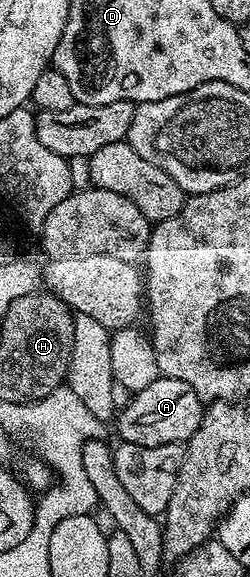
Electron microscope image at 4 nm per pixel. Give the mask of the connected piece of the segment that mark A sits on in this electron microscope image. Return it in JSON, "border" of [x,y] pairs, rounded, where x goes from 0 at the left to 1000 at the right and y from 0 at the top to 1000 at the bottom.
{"border":[[[632,652],[572,676],[524,688],[528,695],[468,716],[480,766],[512,764],[564,775],[644,775],[676,768],[732,771],[788,747],[812,724],[820,697],[724,657]]]}

